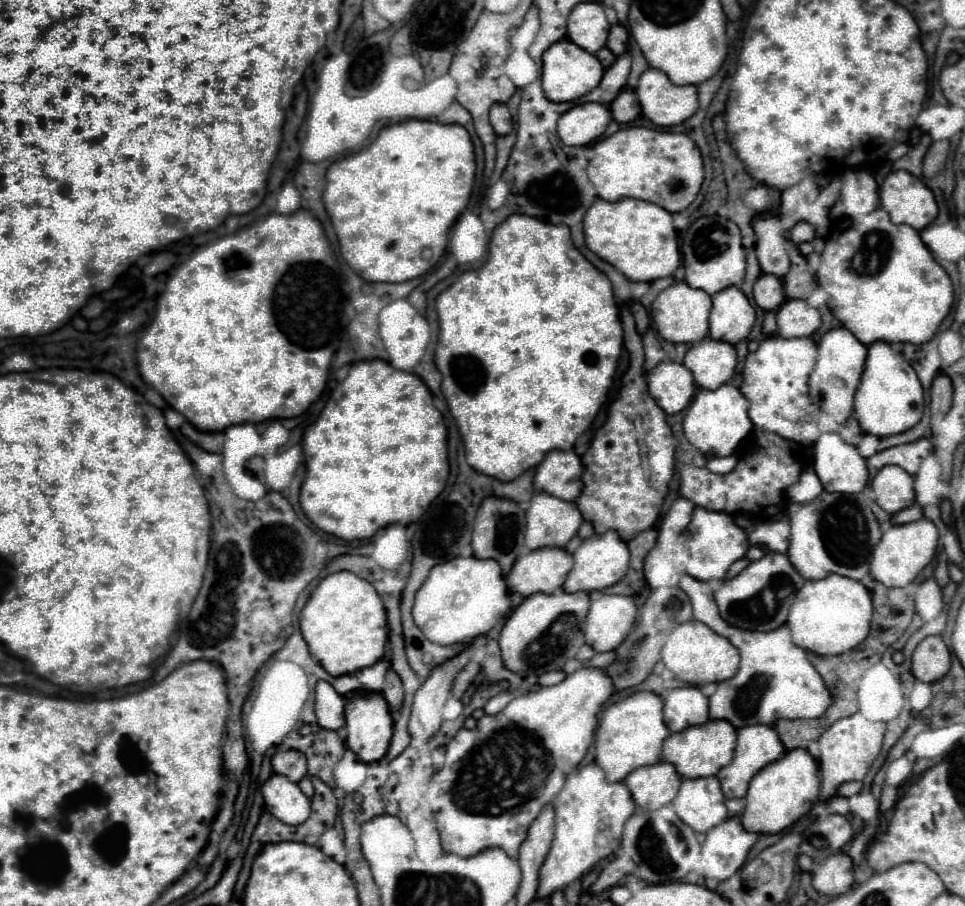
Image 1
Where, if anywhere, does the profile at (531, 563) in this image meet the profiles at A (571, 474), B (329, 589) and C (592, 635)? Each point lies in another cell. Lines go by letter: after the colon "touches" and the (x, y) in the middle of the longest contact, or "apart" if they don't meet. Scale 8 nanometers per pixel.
A: apart
B: apart
C: apart

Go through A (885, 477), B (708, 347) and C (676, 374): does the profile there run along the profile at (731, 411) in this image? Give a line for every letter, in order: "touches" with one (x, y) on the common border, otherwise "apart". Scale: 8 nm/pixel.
A: apart
B: touches (713, 389)
C: touches (690, 402)

